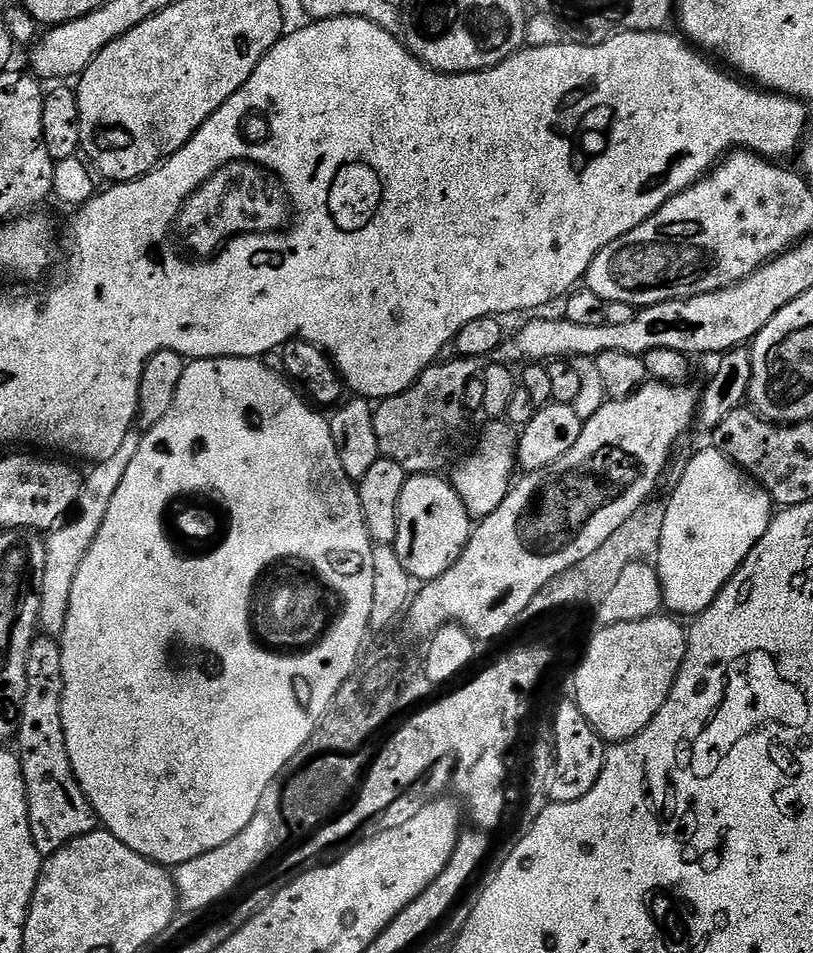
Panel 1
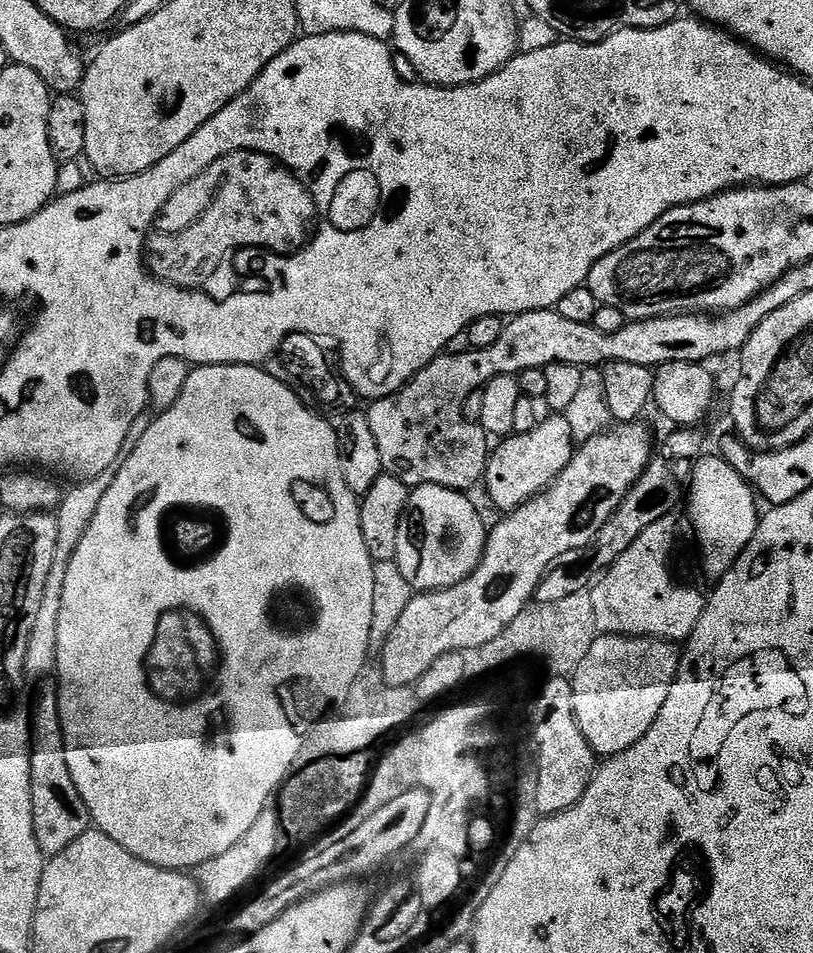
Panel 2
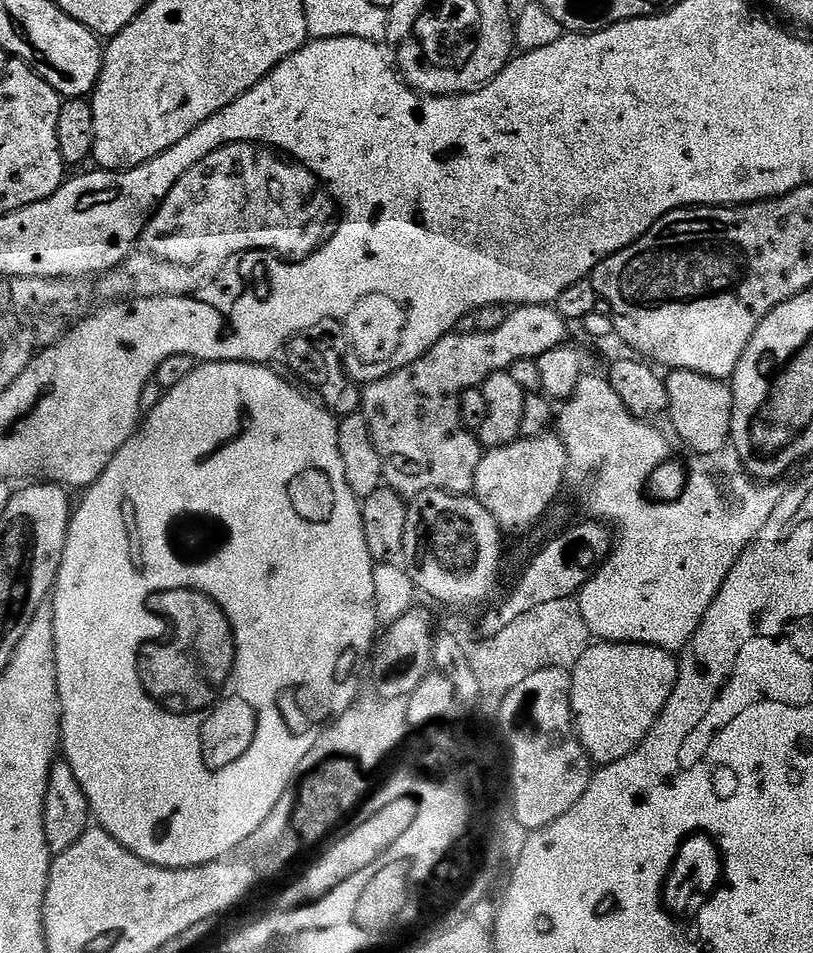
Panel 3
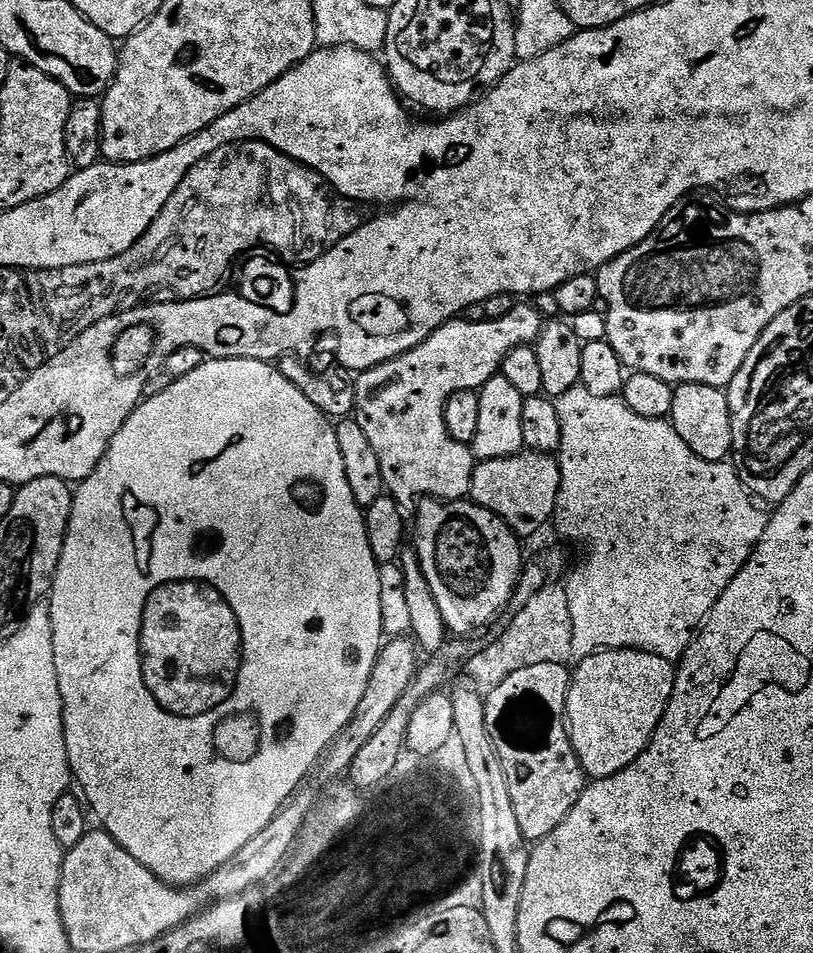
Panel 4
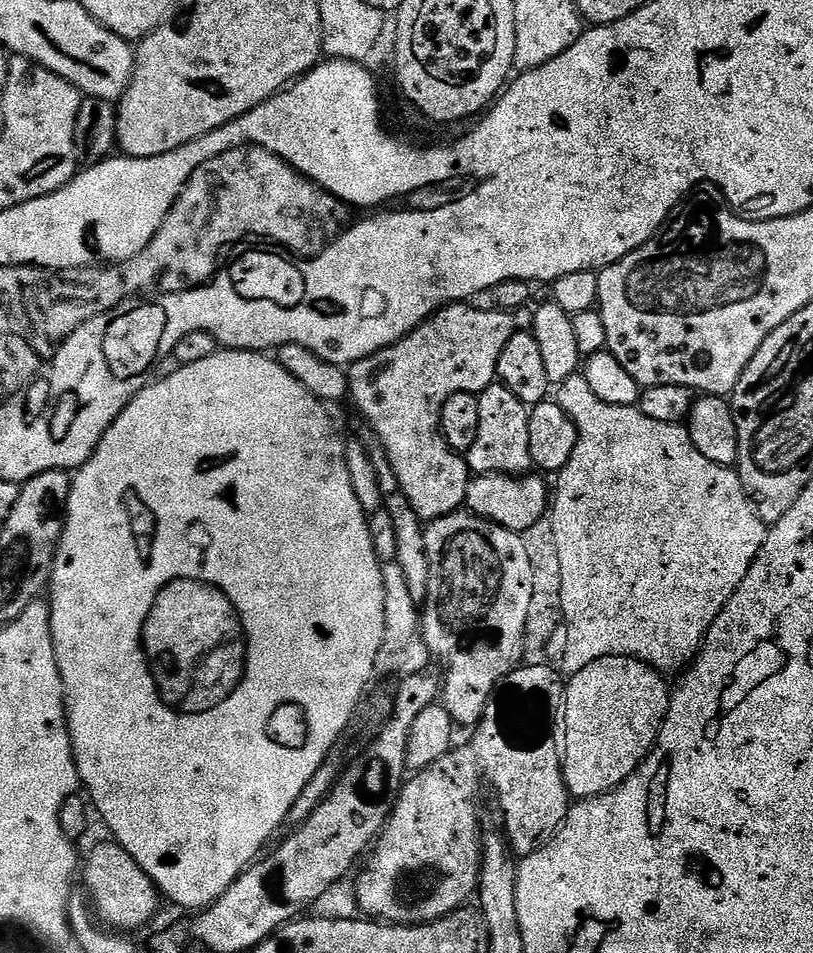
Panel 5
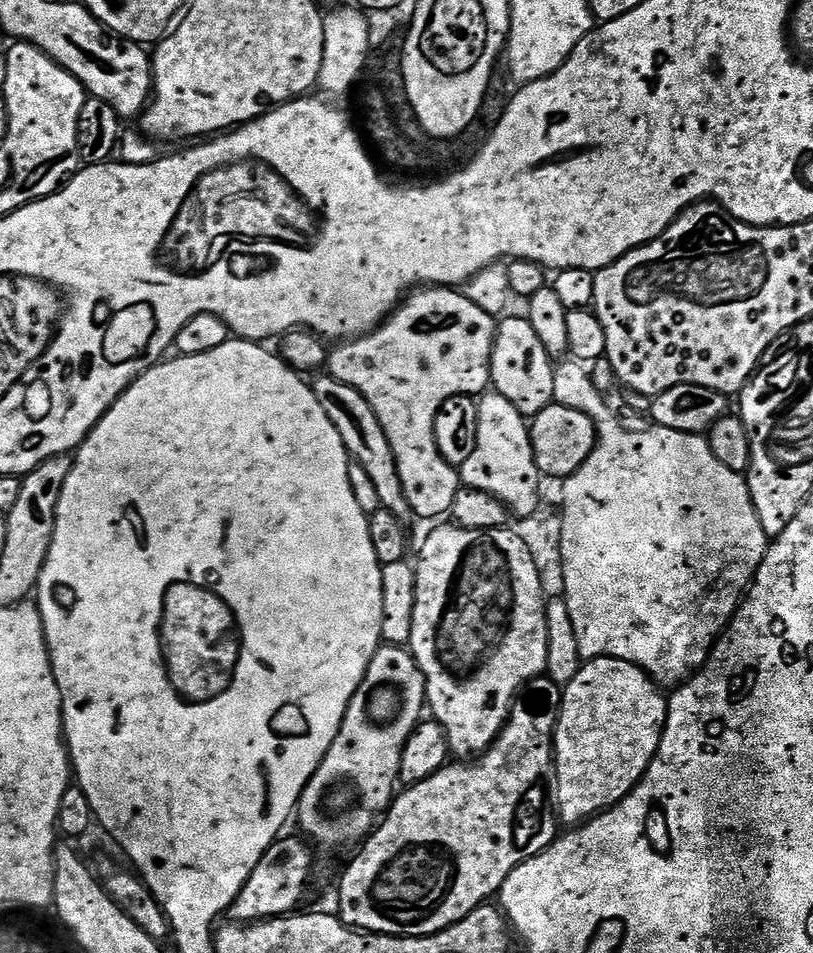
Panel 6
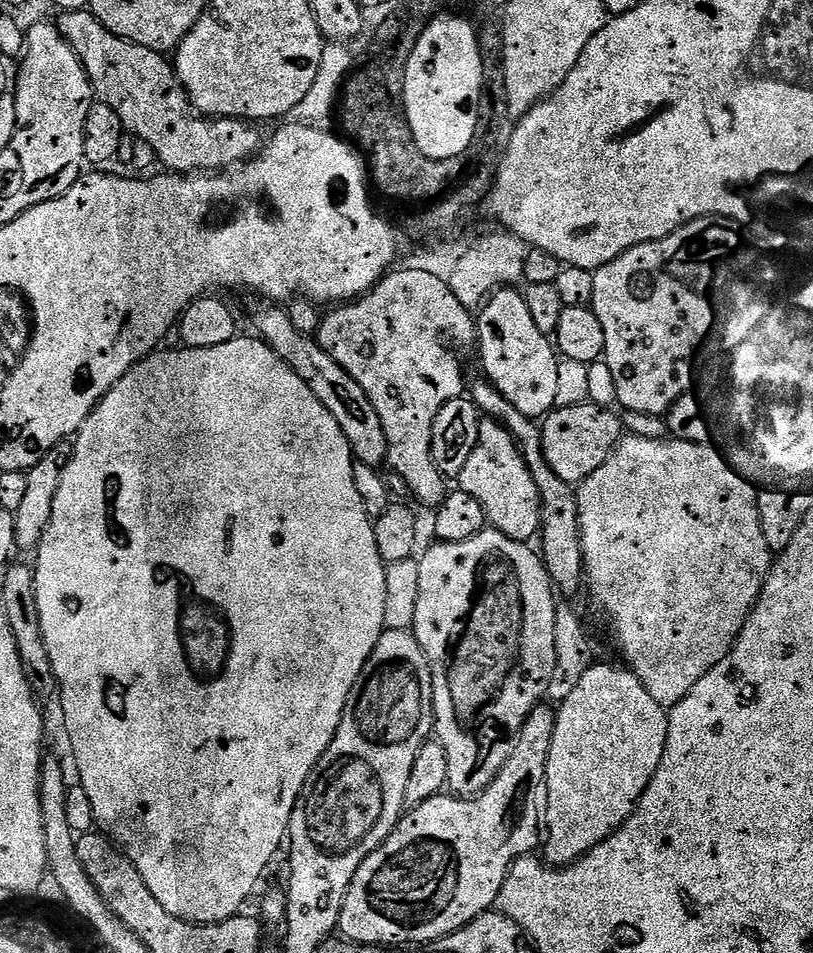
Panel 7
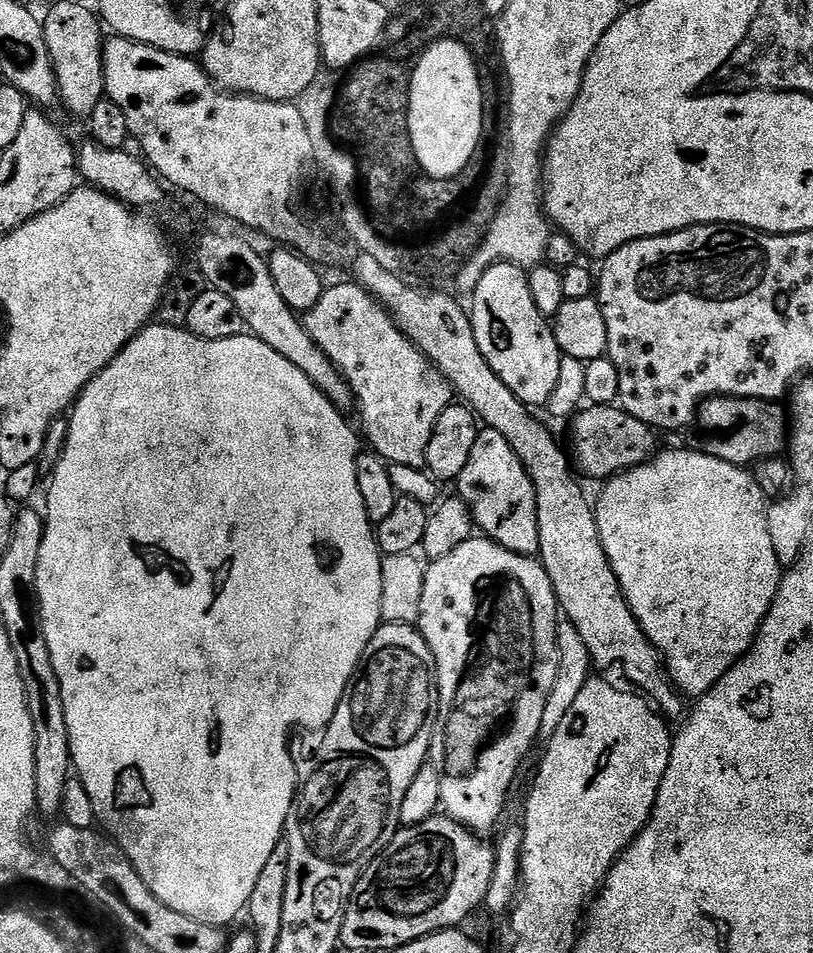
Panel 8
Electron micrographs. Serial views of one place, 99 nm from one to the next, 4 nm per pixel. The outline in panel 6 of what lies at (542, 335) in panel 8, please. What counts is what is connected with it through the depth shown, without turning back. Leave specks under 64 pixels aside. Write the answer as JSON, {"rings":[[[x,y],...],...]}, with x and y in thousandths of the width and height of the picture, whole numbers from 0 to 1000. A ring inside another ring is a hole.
{"rings":[[[625,329],[611,339],[610,358],[605,368],[605,402],[604,406],[617,418],[622,418],[645,438],[653,439],[662,435],[672,426],[681,423],[681,378],[672,371],[672,363],[667,363],[662,350],[657,350],[657,342],[643,331]]]}

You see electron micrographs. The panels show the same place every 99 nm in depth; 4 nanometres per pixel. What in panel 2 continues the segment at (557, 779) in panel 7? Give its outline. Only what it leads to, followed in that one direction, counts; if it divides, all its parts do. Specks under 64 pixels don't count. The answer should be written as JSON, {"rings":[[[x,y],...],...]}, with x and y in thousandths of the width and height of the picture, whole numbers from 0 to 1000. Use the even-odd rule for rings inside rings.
{"rings":[[[734,666],[733,673],[726,678],[726,686],[716,690],[716,699],[711,699],[711,703],[701,710],[708,757],[734,794],[759,793],[775,787],[775,783],[780,783],[792,773],[795,766],[804,762],[809,749],[814,749],[814,741],[819,741],[819,732],[831,714],[836,689],[833,677],[817,671],[801,667]]]}

